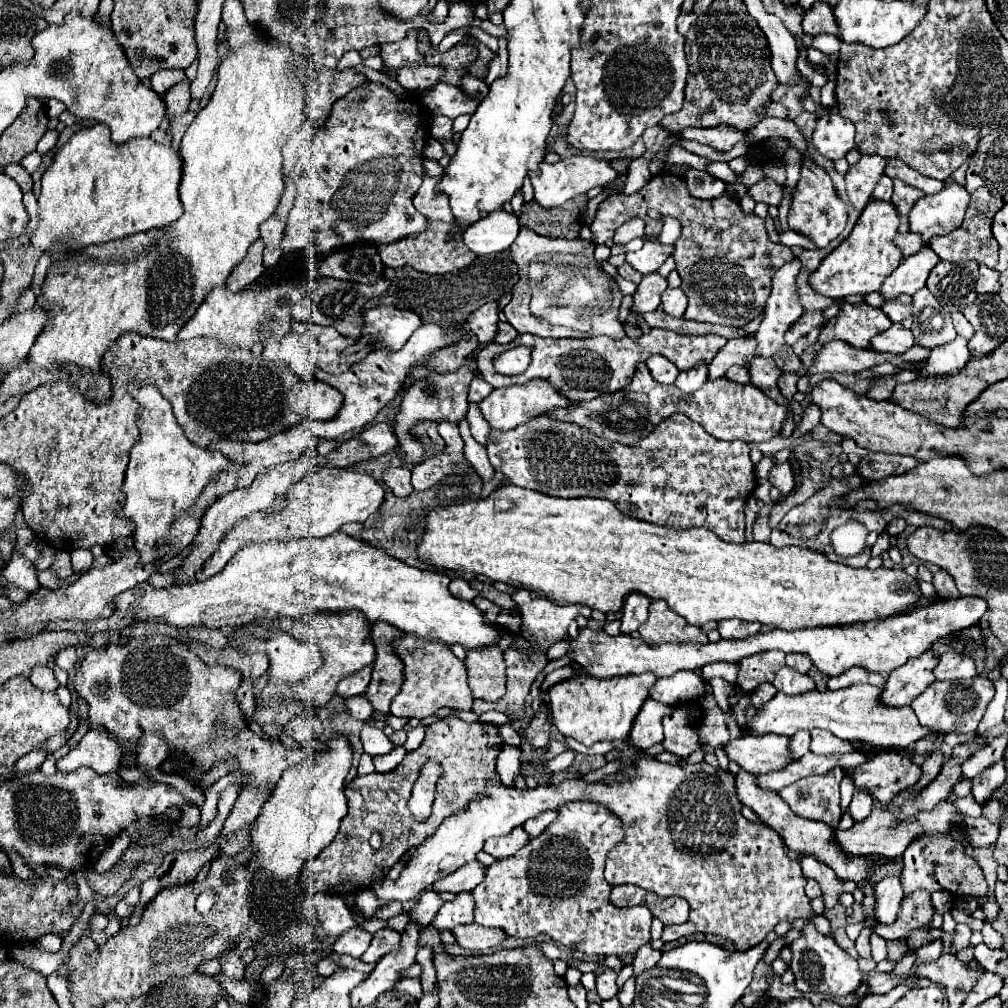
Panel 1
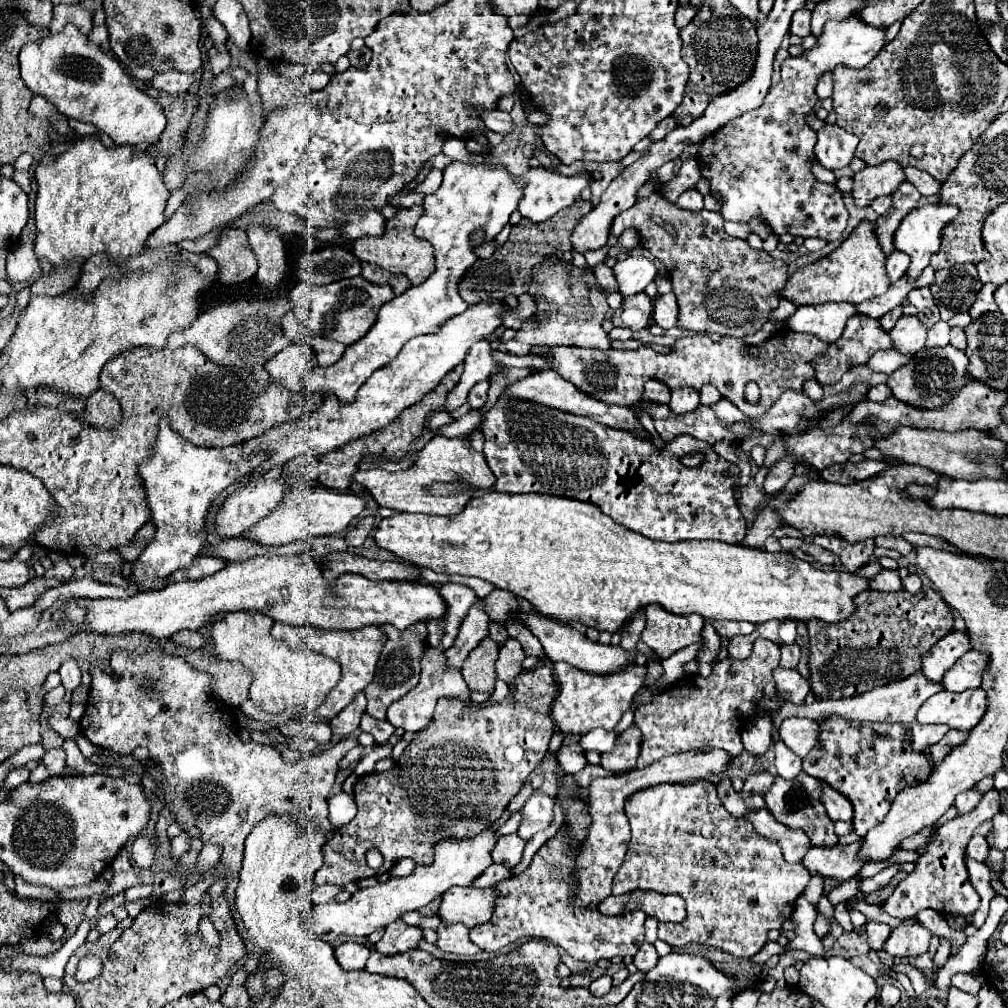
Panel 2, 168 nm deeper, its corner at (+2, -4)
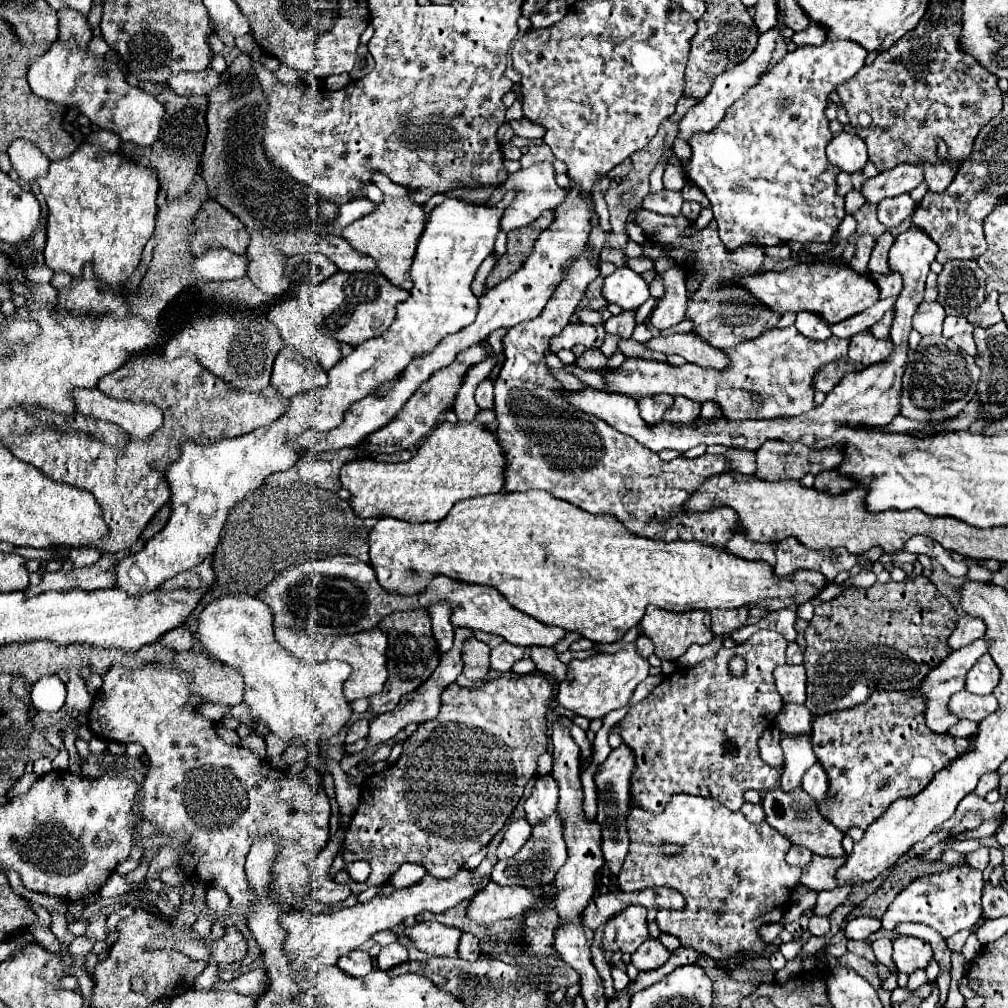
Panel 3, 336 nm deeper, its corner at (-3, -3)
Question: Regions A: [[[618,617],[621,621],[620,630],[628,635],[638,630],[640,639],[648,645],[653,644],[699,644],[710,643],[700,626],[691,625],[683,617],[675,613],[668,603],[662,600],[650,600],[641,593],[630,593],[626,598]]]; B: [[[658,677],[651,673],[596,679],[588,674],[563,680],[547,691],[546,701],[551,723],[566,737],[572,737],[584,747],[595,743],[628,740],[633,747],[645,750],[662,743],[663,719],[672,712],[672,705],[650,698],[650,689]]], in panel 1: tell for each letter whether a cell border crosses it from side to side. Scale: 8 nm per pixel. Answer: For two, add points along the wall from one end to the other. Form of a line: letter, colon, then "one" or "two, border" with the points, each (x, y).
A: two, border (650, 600), (648, 615), (638, 630)
B: two, border (649, 697), (634, 717), (628, 733), (628, 739)

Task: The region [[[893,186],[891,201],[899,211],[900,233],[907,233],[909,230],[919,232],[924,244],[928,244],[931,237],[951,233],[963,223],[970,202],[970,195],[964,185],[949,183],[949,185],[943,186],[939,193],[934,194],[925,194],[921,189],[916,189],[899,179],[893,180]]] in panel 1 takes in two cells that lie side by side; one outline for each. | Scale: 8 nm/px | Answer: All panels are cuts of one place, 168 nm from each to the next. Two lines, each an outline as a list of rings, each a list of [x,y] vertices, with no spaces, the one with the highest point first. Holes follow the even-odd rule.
[[[899,179],[893,180],[892,204],[899,211],[899,232],[907,233],[910,230],[909,212],[915,206],[915,202],[926,194],[921,189],[908,185]]]
[[[949,183],[943,186],[939,193],[926,194],[915,202],[915,206],[909,212],[910,231],[919,232],[924,244],[928,244],[933,236],[951,233],[963,223],[969,202],[970,195],[967,189],[959,183]]]

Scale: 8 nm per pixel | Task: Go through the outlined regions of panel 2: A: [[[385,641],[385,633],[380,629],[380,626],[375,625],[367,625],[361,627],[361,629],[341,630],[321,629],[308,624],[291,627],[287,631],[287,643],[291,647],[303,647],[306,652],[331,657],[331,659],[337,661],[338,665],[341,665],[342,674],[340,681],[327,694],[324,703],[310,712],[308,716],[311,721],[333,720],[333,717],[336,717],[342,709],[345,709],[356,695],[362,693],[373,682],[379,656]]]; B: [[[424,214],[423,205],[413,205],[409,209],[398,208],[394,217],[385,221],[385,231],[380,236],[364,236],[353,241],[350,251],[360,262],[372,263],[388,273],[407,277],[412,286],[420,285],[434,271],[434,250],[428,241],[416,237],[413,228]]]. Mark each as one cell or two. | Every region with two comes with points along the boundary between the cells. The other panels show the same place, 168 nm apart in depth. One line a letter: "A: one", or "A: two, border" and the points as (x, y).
A: one
B: one

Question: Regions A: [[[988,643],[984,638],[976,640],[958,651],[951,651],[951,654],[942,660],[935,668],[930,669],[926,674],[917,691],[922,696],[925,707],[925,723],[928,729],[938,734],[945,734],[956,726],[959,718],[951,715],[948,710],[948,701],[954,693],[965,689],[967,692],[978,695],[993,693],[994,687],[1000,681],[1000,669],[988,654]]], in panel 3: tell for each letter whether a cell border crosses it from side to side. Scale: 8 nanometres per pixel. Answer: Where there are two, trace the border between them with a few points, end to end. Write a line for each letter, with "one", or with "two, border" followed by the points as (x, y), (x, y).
A: two, border (986, 653), (965, 674), (964, 688)

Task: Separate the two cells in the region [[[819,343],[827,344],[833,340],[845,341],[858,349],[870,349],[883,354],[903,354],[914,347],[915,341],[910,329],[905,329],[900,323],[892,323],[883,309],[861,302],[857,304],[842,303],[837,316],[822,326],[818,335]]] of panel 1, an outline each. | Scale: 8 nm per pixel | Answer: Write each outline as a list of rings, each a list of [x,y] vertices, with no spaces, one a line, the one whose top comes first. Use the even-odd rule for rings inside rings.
[[[844,302],[840,306],[837,316],[822,326],[818,335],[818,341],[819,343],[827,344],[833,340],[840,340],[858,349],[868,349],[871,340],[873,340],[876,335],[879,335],[879,333],[883,333],[883,331],[887,331],[887,329],[891,328],[891,324],[891,319],[887,317],[880,307],[868,305],[868,303],[865,302],[854,305]]]
[[[892,323],[891,328],[879,333],[871,340],[869,348],[883,354],[903,354],[914,347],[915,341],[910,329],[905,329],[900,323]]]

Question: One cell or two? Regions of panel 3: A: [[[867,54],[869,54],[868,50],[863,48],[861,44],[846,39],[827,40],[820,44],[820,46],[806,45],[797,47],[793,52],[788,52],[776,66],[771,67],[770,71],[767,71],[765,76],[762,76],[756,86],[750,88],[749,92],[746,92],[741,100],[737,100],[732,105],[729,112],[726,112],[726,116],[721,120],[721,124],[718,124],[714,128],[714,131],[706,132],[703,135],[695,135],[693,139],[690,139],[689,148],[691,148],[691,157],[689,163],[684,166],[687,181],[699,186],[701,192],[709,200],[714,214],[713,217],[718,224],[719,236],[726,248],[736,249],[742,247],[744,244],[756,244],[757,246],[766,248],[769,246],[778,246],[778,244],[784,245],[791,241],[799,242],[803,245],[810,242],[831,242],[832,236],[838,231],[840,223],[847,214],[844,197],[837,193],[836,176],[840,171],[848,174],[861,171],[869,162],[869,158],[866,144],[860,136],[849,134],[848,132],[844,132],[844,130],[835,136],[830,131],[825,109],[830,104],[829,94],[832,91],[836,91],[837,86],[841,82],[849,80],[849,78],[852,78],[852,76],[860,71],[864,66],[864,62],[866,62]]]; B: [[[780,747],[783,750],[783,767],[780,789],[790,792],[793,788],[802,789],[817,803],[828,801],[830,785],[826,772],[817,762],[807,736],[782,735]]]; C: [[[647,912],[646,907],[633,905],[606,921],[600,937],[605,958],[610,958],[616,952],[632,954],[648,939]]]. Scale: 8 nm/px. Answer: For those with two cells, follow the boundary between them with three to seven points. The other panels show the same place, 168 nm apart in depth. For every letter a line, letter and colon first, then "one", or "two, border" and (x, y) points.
A: two, border (834, 134), (825, 145), (824, 150), (826, 158), (840, 170)
B: two, border (816, 762), (801, 776), (801, 786)
C: one

